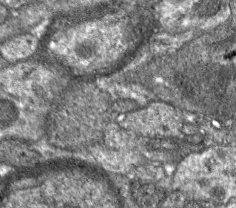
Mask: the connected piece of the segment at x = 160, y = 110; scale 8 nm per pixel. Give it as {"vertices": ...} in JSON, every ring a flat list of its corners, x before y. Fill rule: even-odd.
{"vertices":[[161,100,118,116,117,124,148,139,184,139,181,110]]}

